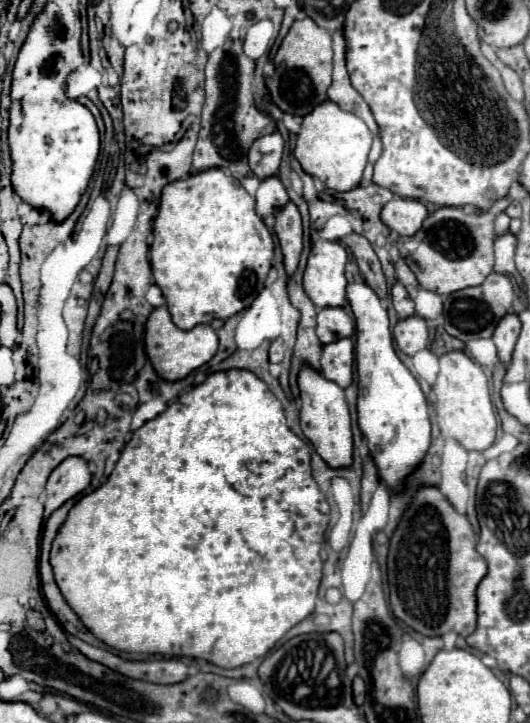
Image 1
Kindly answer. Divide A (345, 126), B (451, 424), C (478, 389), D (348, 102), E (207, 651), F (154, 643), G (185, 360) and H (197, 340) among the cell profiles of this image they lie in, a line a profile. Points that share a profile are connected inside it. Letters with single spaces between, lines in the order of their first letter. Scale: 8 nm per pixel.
A
B C
D
E F
G H

